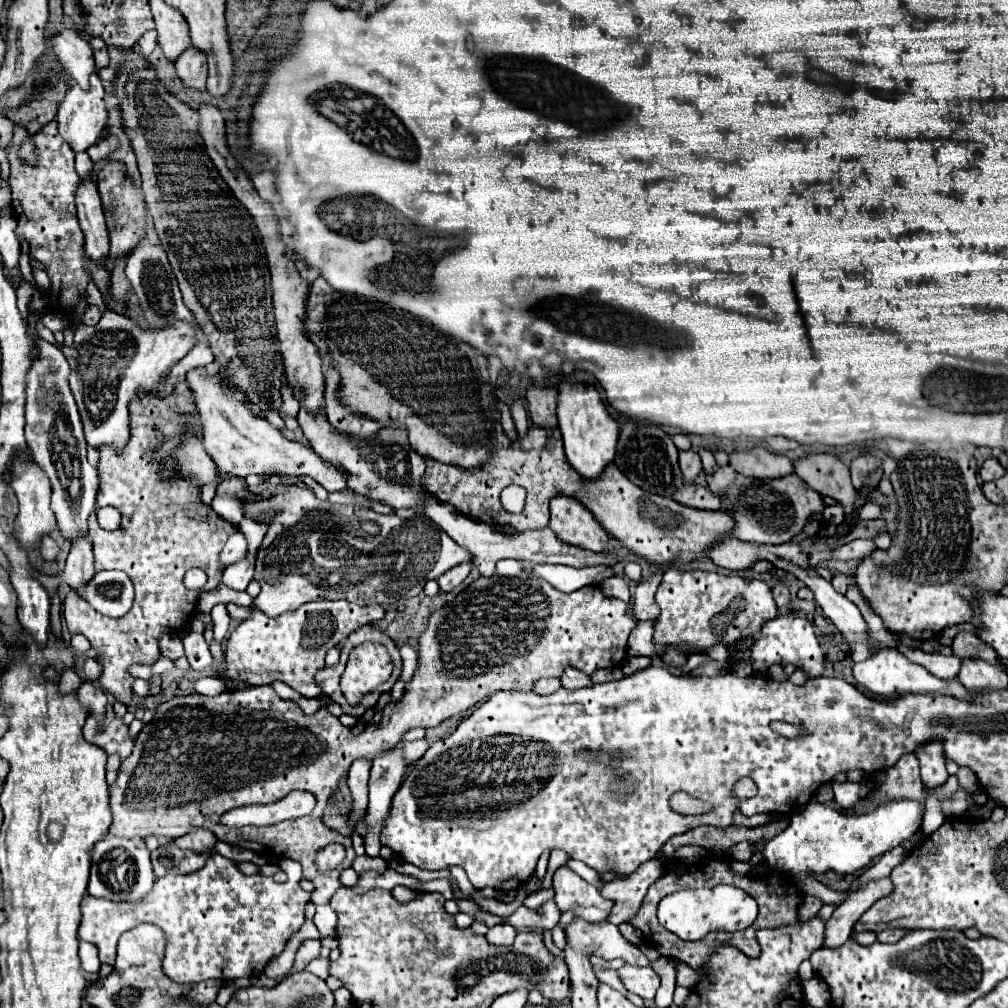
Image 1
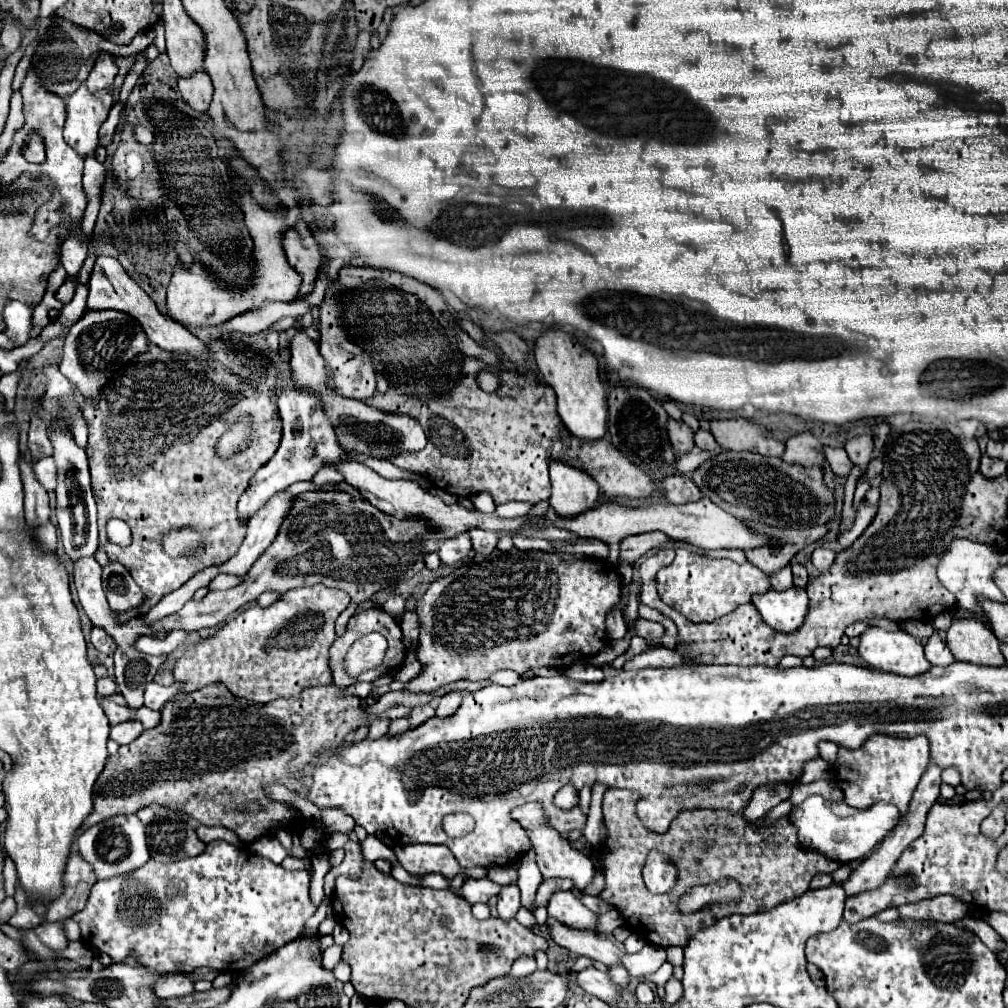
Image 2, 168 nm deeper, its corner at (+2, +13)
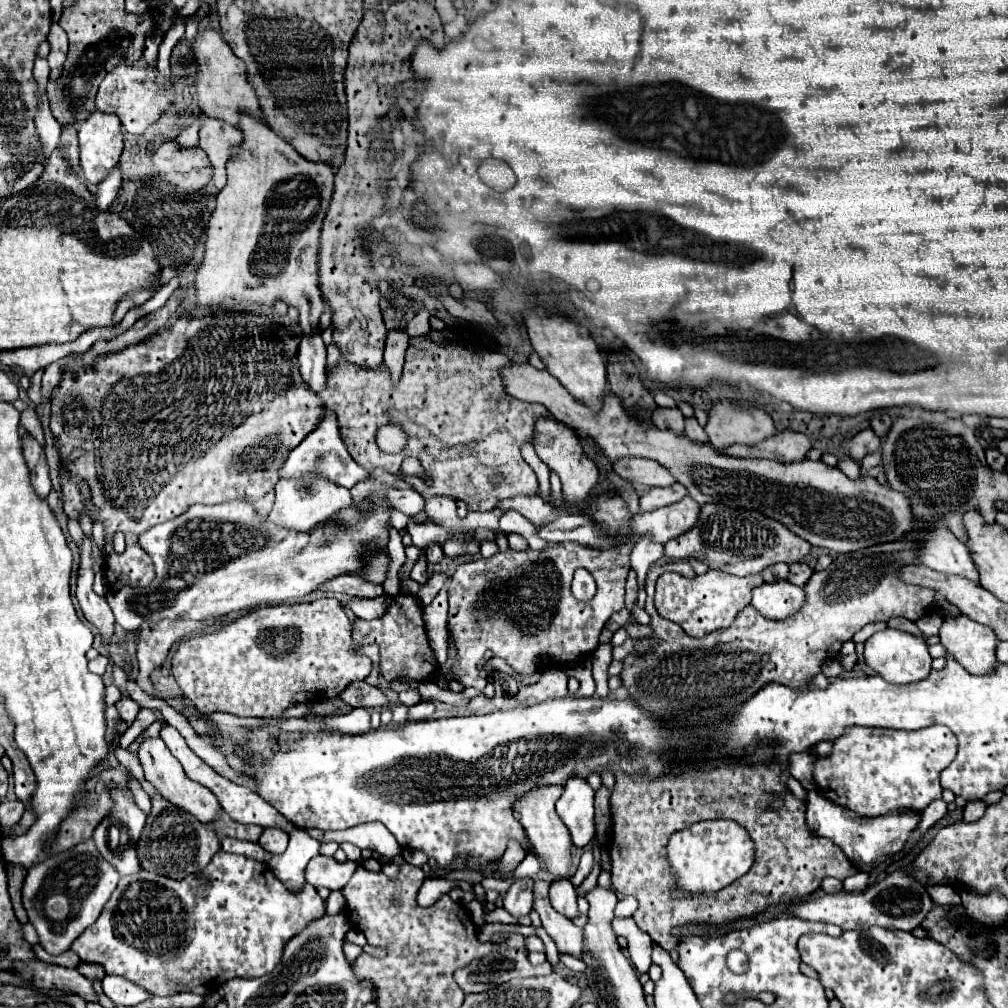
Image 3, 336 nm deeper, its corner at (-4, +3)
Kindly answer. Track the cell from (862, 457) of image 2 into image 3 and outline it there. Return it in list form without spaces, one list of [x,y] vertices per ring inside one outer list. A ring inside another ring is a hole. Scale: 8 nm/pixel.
[[[868,427],[850,439],[850,457],[860,461],[864,455],[876,451],[878,447],[880,447],[880,437]]]

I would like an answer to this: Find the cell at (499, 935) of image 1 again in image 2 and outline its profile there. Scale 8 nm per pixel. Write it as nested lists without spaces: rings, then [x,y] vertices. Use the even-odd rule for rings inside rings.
[[[506,885],[500,895],[498,895],[498,917],[502,921],[510,921],[516,917],[518,909],[520,909],[520,891],[518,885]]]

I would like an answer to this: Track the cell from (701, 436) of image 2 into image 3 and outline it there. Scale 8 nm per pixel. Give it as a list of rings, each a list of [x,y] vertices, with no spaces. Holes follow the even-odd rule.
[[[688,417],[686,419],[686,431],[684,431],[692,441],[698,441],[698,443],[706,443],[708,441],[708,435],[704,433],[704,429],[700,427],[700,423],[696,421],[696,417]]]

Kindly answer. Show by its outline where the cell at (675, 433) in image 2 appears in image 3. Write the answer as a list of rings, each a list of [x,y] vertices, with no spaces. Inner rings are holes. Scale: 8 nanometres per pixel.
[[[656,407],[656,411],[654,411],[654,415],[652,415],[654,419],[654,425],[658,427],[658,429],[672,429],[672,431],[676,431],[676,433],[680,433],[680,431],[684,431],[684,415],[682,415],[682,411],[680,409],[666,409],[666,407]]]

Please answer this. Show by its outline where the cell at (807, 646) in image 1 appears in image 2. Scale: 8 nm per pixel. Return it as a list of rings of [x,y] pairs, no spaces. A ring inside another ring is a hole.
[[[792,587],[788,591],[770,589],[764,595],[754,595],[752,603],[762,615],[764,623],[778,633],[798,631],[808,613],[808,595],[798,587]]]

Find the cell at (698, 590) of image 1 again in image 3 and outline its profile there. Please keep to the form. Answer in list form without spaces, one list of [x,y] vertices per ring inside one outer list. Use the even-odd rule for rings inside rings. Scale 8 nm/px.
[[[708,569],[704,575],[696,575],[694,579],[678,573],[662,573],[656,583],[656,611],[660,617],[678,623],[688,635],[706,637],[716,629],[728,627],[736,619],[738,611],[750,605],[752,589],[762,583],[762,575],[736,577],[716,569]]]

